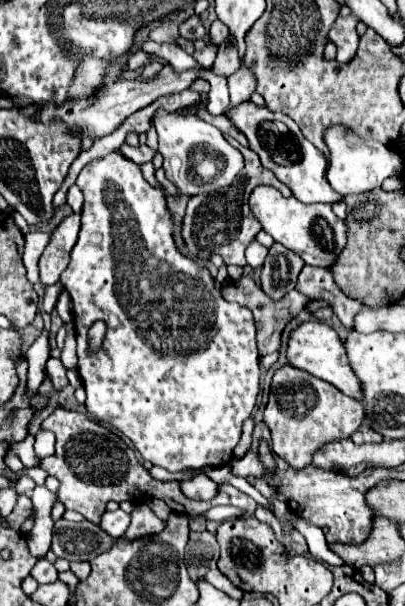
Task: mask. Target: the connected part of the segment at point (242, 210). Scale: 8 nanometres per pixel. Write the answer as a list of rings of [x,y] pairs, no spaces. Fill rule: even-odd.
[[[237,144],[237,148],[243,152],[245,168],[233,180],[233,184],[229,188],[221,188],[211,194],[197,194],[187,204],[187,214],[183,218],[181,234],[183,234],[189,254],[197,262],[207,262],[207,260],[211,260],[213,254],[219,254],[227,266],[229,264],[245,266],[245,248],[255,240],[257,232],[261,230],[259,222],[253,218],[253,214],[249,212],[249,206],[247,206],[247,198],[249,198],[251,190],[257,184],[267,184],[267,186],[275,186],[283,196],[291,196],[291,190],[283,182],[279,182],[271,170],[261,166],[259,156],[253,150],[249,150],[241,144]]]

